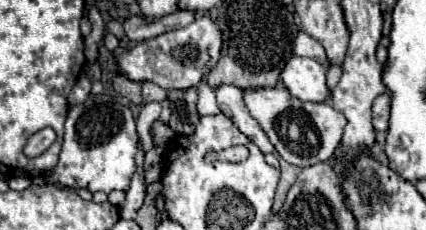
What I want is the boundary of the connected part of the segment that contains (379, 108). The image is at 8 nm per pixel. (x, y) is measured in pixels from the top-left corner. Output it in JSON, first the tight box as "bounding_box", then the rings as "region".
{"bounding_box":[373,94,389,132],"region":[[[381,94],[373,102],[373,126],[377,132],[387,132],[387,126],[389,126],[389,94]]]}

